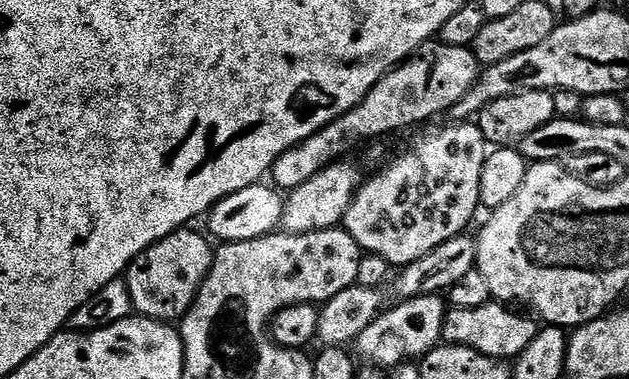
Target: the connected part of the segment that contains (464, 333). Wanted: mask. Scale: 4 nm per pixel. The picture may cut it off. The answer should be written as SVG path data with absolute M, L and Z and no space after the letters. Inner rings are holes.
M497 300L485 302L480 308L450 308L442 325L442 337L451 346L467 346L489 358L513 360L532 340L536 340L540 329L533 317L517 314L517 309Z

